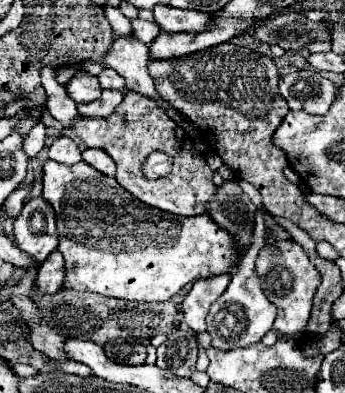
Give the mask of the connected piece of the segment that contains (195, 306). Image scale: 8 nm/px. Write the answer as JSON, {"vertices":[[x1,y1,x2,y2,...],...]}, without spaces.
{"vertices":[[221,274,207,280,197,280,193,284,191,292,183,300,185,322,189,324,189,328,193,328,195,332,207,330,205,316,211,304,225,292,225,288,229,286,229,280,231,280,231,274]]}

